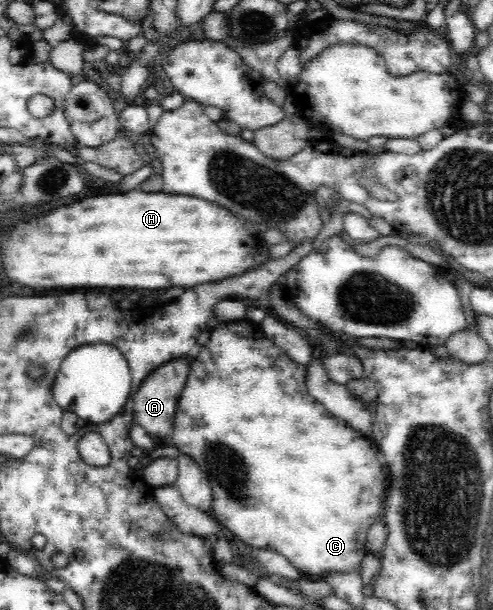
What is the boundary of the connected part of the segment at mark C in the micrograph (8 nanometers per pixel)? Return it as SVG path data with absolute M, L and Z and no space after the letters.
M245 318L218 322L209 329L209 342L195 350L189 371L189 378L180 394L175 412L174 428L171 432L172 444L180 453L193 457L210 484L212 503L210 515L221 525L225 526L225 534L231 533L241 544L253 548L255 551L272 550L282 554L289 564L301 576L331 576L331 574L360 573L361 564L368 554L366 547L367 532L373 524L381 519L383 510L383 496L387 486L384 462L378 456L378 451L372 441L365 438L360 431L350 428L342 419L327 410L327 407L317 399L307 394L304 385L305 367L295 362L284 350L277 348L261 332L260 325Z

